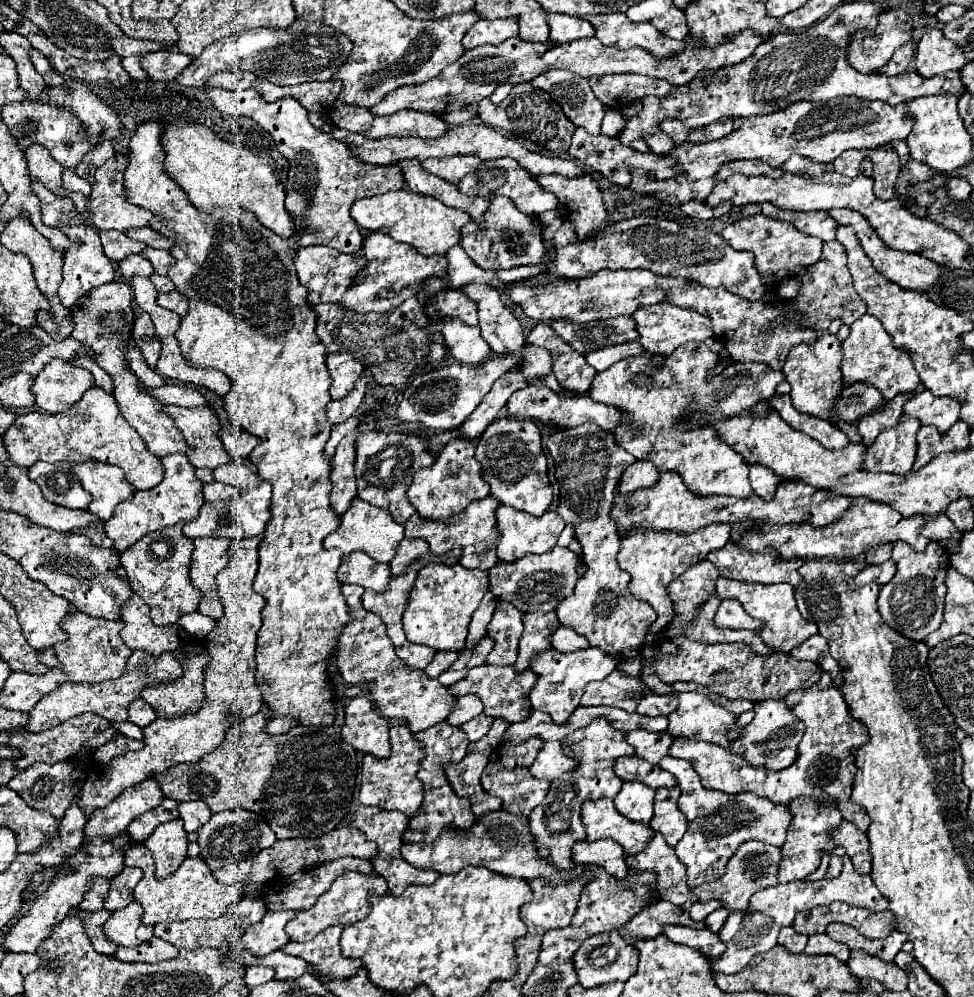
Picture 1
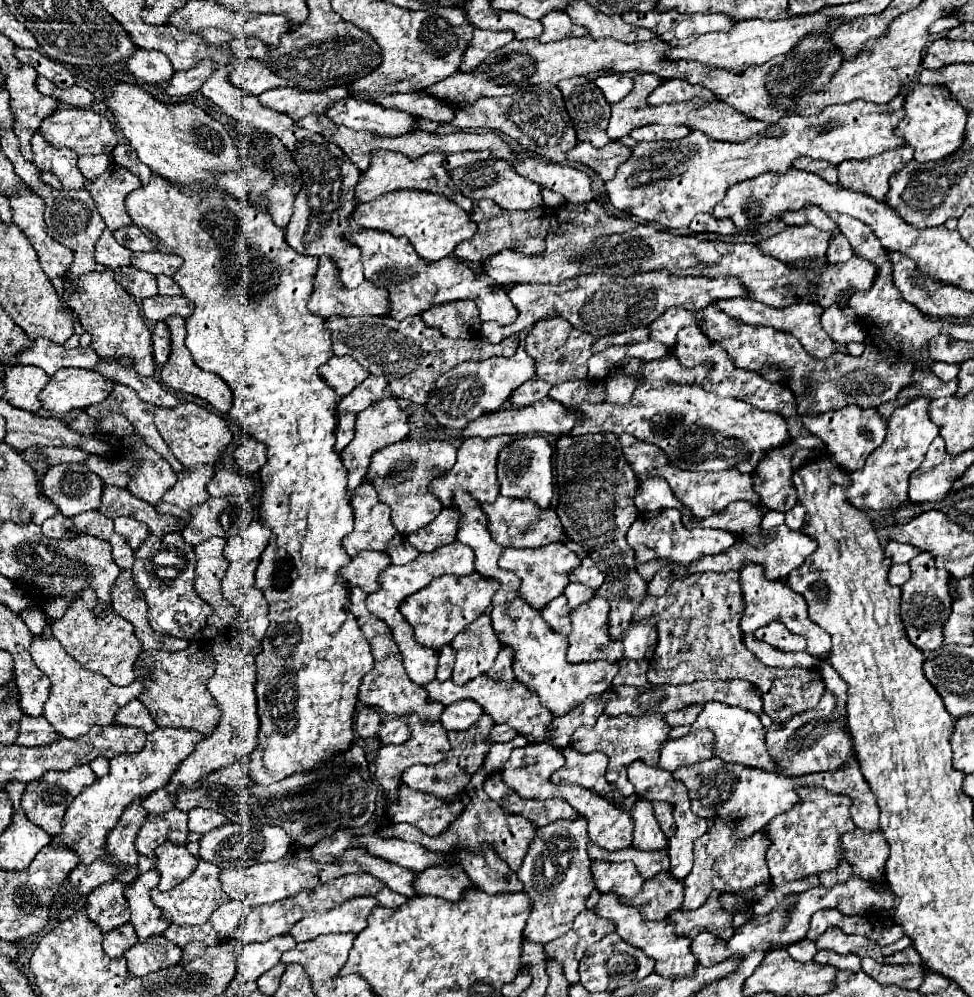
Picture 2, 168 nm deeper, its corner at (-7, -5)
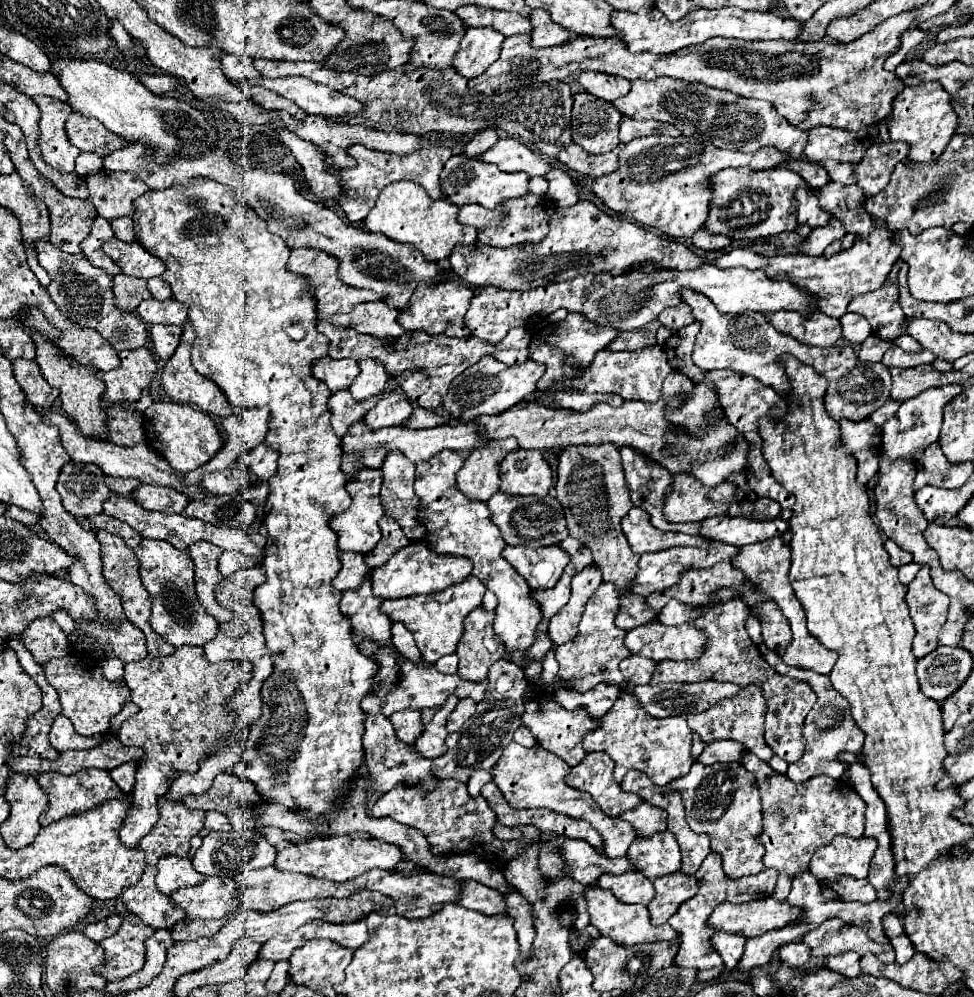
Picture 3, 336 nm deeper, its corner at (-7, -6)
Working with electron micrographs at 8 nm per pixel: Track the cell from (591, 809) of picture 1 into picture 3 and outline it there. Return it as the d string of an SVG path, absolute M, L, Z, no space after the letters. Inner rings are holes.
M511 742L505 750L503 756L499 758L499 762L491 768L493 774L493 782L497 784L497 788L503 792L505 800L513 806L513 808L549 808L557 814L563 816L575 816L575 818L583 818L587 820L605 840L605 854L609 858L619 858L627 854L627 848L631 846L631 842L635 840L633 836L633 826L625 824L625 820L621 818L611 818L605 816L595 804L593 798L587 792L581 790L573 790L571 786L565 784L565 776L571 772L571 768L559 758L553 756L553 752L545 750L545 748L525 748L517 742Z

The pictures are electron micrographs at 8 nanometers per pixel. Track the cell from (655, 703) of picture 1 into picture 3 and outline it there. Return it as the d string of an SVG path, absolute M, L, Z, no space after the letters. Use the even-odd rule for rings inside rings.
M749 688L749 692L739 692L739 696L735 696L733 700L725 700L725 704L715 704L715 708L705 710L701 714L689 714L687 722L691 732L699 734L705 744L715 740L737 740L761 760L769 762L773 758L773 750L763 740L763 716L765 700L761 700L761 692L757 692L757 688Z

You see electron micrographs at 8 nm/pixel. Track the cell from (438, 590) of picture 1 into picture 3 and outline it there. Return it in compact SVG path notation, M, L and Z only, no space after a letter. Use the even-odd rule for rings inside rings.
M471 576L453 588L433 592L427 596L407 596L407 598L389 598L381 604L381 612L391 618L391 622L401 622L413 634L415 644L427 662L437 662L445 654L453 654L461 636L463 636L463 620L465 616L481 606L481 598L487 590L483 584Z

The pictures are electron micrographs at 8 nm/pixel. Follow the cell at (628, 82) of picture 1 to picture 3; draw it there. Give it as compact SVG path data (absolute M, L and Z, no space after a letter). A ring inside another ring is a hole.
M581 72L577 76L577 82L581 88L601 100L613 102L615 98L621 98L629 92L631 82L621 78L621 76L609 76L603 72Z

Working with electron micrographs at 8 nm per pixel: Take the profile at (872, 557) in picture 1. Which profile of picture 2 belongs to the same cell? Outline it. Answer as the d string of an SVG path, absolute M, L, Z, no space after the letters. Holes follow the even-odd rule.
M889 541L889 545L885 547L885 557L889 557L893 563L907 563L909 559L913 559L913 555L917 555L917 547L907 545L907 543L895 543Z

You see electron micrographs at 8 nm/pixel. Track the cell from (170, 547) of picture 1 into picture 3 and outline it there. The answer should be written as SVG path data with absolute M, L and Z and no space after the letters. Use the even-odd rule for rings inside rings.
M141 540L141 544L135 548L135 554L141 564L141 582L153 598L153 630L157 630L175 648L185 644L205 646L209 640L213 640L219 622L213 616L209 616L205 608L197 602L193 560L189 556L189 550L177 550L169 546L165 540Z

